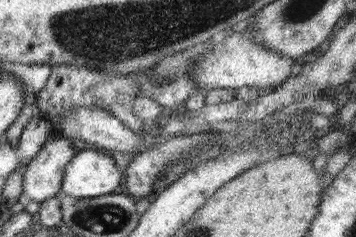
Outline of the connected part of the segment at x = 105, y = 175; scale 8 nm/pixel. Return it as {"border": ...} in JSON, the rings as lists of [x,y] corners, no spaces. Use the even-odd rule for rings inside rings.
{"border":[[[91,147],[69,160],[61,192],[76,198],[112,194],[122,184],[122,171],[112,155]]]}

